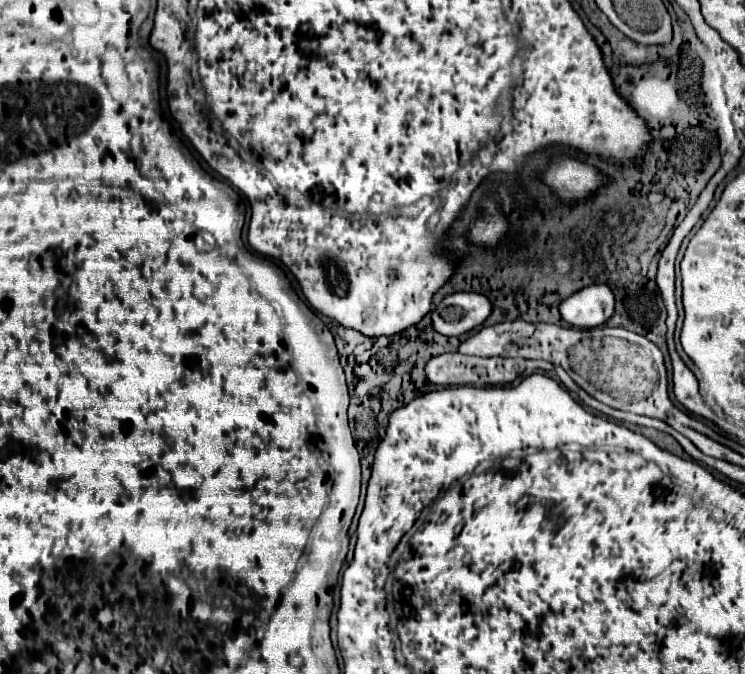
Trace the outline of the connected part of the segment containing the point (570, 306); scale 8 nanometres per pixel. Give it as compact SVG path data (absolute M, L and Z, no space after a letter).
M605 284L587 286L561 302L561 318L575 328L601 326L613 314L613 292Z

